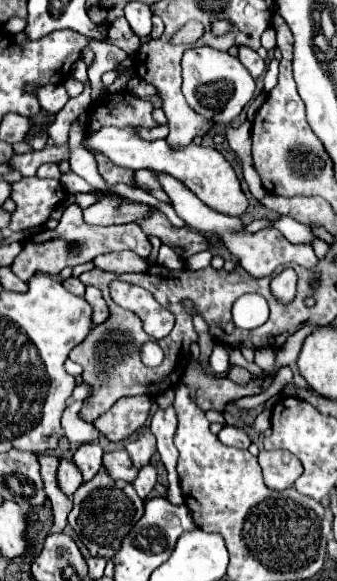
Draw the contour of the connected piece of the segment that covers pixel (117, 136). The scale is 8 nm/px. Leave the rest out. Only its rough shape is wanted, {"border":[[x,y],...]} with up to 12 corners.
{"border":[[102,127],[88,147],[120,167],[186,183],[210,209],[242,215],[248,199],[212,147],[146,141]]}

